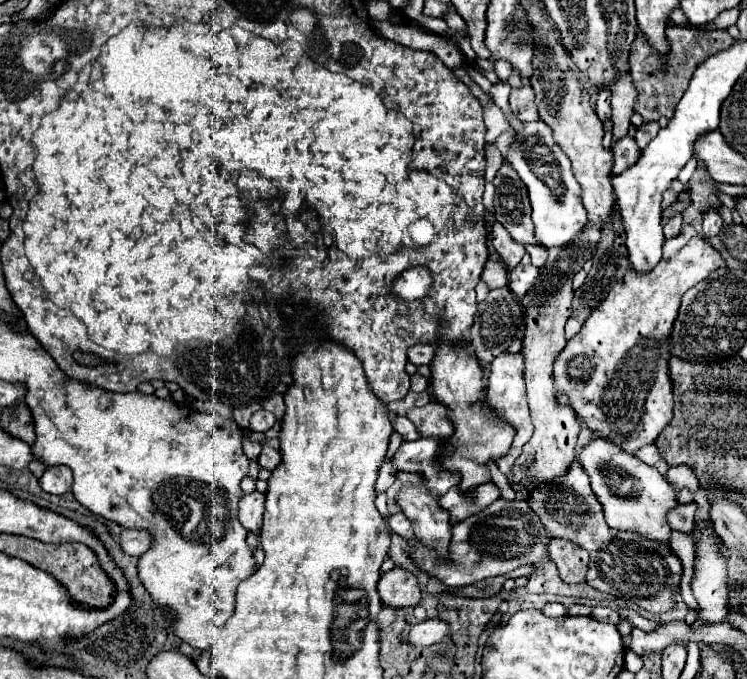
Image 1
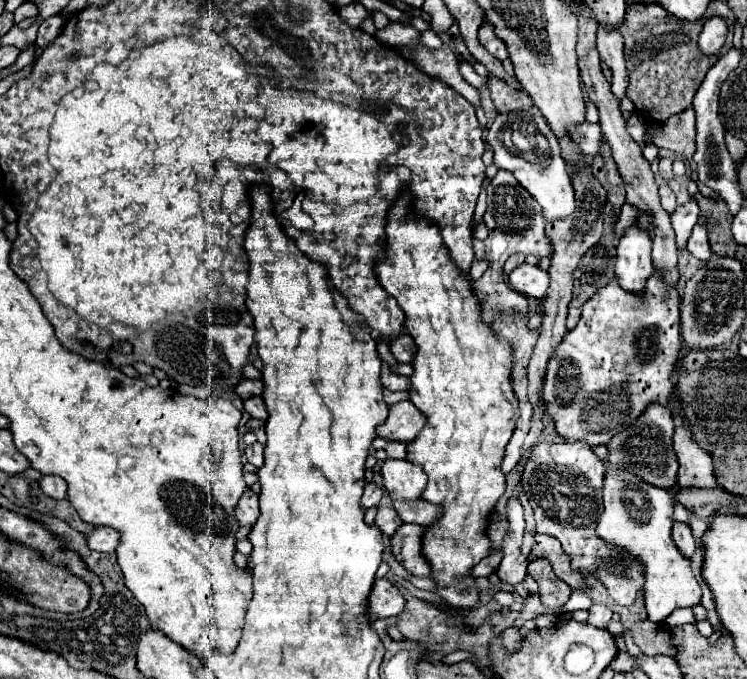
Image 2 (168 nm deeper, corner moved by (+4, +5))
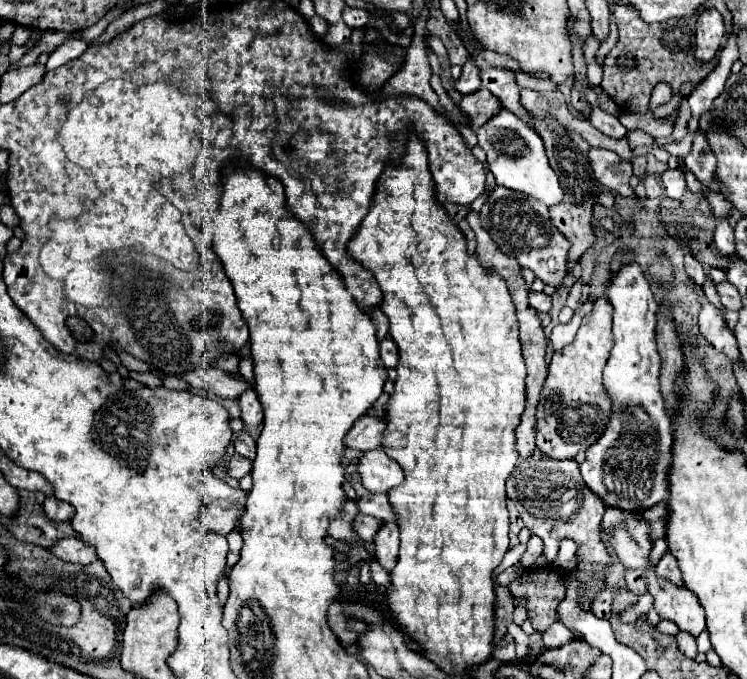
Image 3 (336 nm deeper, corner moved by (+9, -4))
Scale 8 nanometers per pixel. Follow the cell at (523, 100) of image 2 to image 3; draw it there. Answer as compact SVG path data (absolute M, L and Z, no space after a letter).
M481 88L473 94L463 96L457 108L469 120L469 126L475 132L501 108L501 102L487 88Z

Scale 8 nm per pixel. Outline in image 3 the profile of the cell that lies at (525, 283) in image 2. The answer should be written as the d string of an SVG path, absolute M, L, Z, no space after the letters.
M531 292L529 296L529 302L531 306L537 310L537 312L543 312L543 314L549 314L551 312L551 296L547 294L537 294L537 292Z

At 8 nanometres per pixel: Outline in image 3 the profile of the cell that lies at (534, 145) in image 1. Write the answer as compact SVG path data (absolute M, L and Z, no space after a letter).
M501 108L493 118L489 118L489 122L485 122L485 126L481 126L481 130L477 130L477 138L479 146L487 154L489 170L493 172L495 182L499 186L533 196L541 200L545 206L555 206L563 200L563 188L559 184L557 174L547 162L541 136L513 112Z

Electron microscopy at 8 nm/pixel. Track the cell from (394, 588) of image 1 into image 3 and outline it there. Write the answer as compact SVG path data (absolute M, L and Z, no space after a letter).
M333 602L327 610L327 622L329 628L333 630L333 634L337 636L337 640L345 646L353 644L355 638L361 634L361 630L365 630L365 622L361 620L349 620L347 614L341 610L339 602Z

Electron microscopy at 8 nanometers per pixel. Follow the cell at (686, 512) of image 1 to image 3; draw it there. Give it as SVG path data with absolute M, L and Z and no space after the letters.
M667 552L661 562L655 566L655 572L659 578L665 578L669 582L673 582L675 586L683 586L683 580L681 580L681 570L677 566L677 560Z

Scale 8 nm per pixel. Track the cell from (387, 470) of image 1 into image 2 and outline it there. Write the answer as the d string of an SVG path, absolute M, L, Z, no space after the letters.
M370 481L370 483L364 487L362 507L364 507L364 509L368 509L368 507L372 507L372 505L378 505L378 503L380 503L380 499L382 499L382 495L384 495L382 485L376 485L374 481Z

